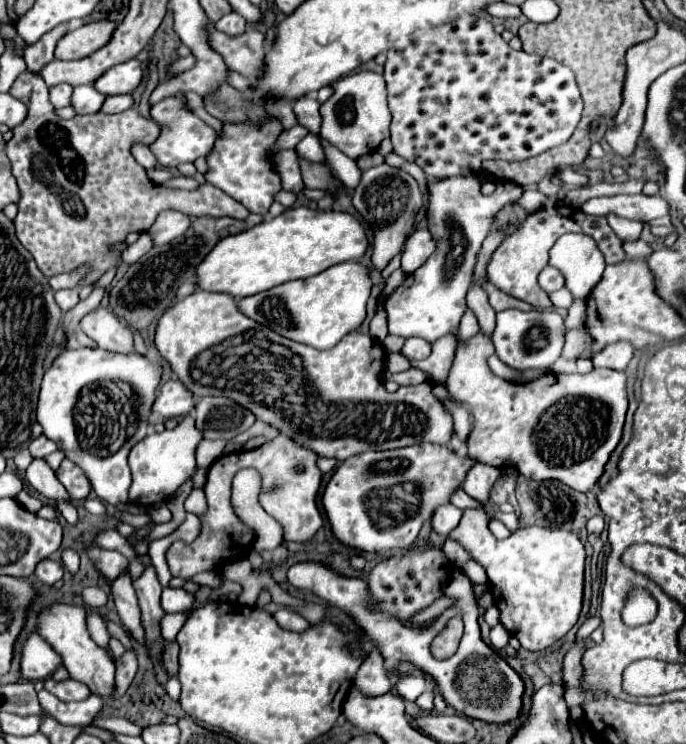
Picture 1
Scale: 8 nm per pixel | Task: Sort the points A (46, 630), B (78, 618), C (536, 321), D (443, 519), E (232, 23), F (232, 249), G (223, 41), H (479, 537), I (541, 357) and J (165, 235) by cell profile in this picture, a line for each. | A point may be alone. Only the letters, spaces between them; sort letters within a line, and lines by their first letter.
A B
C I
D
E
F
G
H
J

